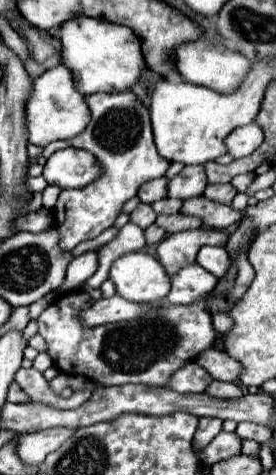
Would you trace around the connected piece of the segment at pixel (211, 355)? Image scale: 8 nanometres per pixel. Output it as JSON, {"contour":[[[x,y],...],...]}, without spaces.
{"contour":[[[209,348],[197,356],[197,362],[213,376],[213,380],[239,384],[239,376],[243,372],[243,366],[241,366],[241,362],[231,358],[227,352]]]}

